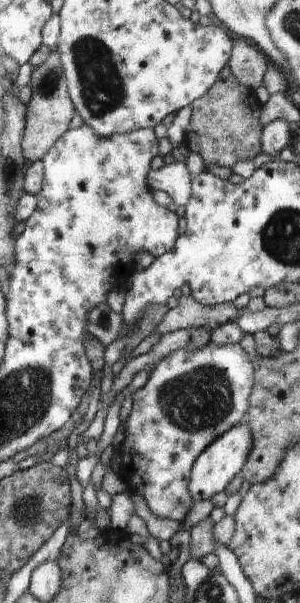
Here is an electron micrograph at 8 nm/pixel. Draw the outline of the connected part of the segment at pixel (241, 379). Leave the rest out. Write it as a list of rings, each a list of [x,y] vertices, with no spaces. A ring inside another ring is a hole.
[[[185,340],[180,349],[169,353],[152,368],[145,385],[133,393],[125,438],[118,450],[118,475],[125,482],[127,490],[143,496],[155,516],[171,518],[180,523],[186,518],[192,497],[187,490],[187,474],[204,448],[233,425],[241,424],[239,420],[250,408],[254,377],[253,365],[239,343],[219,345],[210,340],[204,346],[197,347],[190,340]]]

